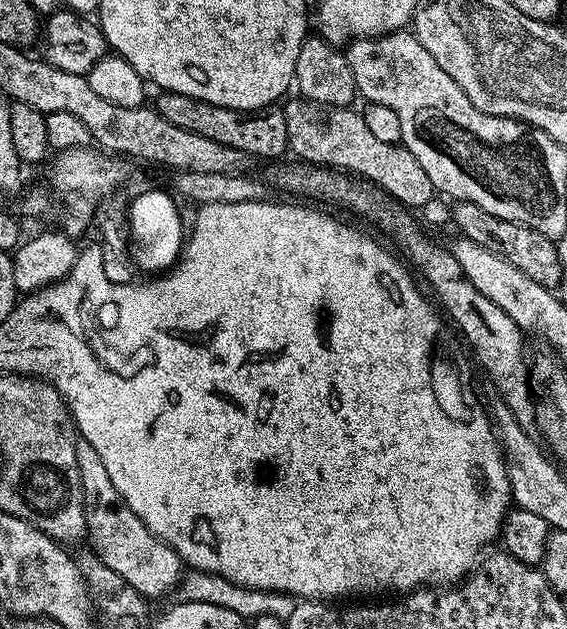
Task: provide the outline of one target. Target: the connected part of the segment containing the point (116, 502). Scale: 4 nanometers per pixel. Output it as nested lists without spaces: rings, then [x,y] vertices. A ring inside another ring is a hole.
[[[84,440],[76,441],[76,468],[80,468],[84,520],[86,521],[88,542],[94,545],[91,546],[93,553],[97,554],[99,560],[104,564],[108,564],[108,568],[112,568],[112,572],[116,572],[116,576],[128,580],[128,584],[132,584],[132,588],[136,588],[136,592],[140,592],[142,597],[147,600],[162,598],[173,586],[175,589],[184,577],[184,563],[181,556],[164,540],[156,537],[144,524],[144,520],[140,520],[140,516],[136,516],[136,512],[132,512],[132,508],[128,508],[128,504],[120,496],[120,492],[116,492],[116,484],[112,484],[108,472],[104,472],[104,463],[100,461],[100,455],[96,452],[96,448],[92,448],[92,444],[88,444]]]

